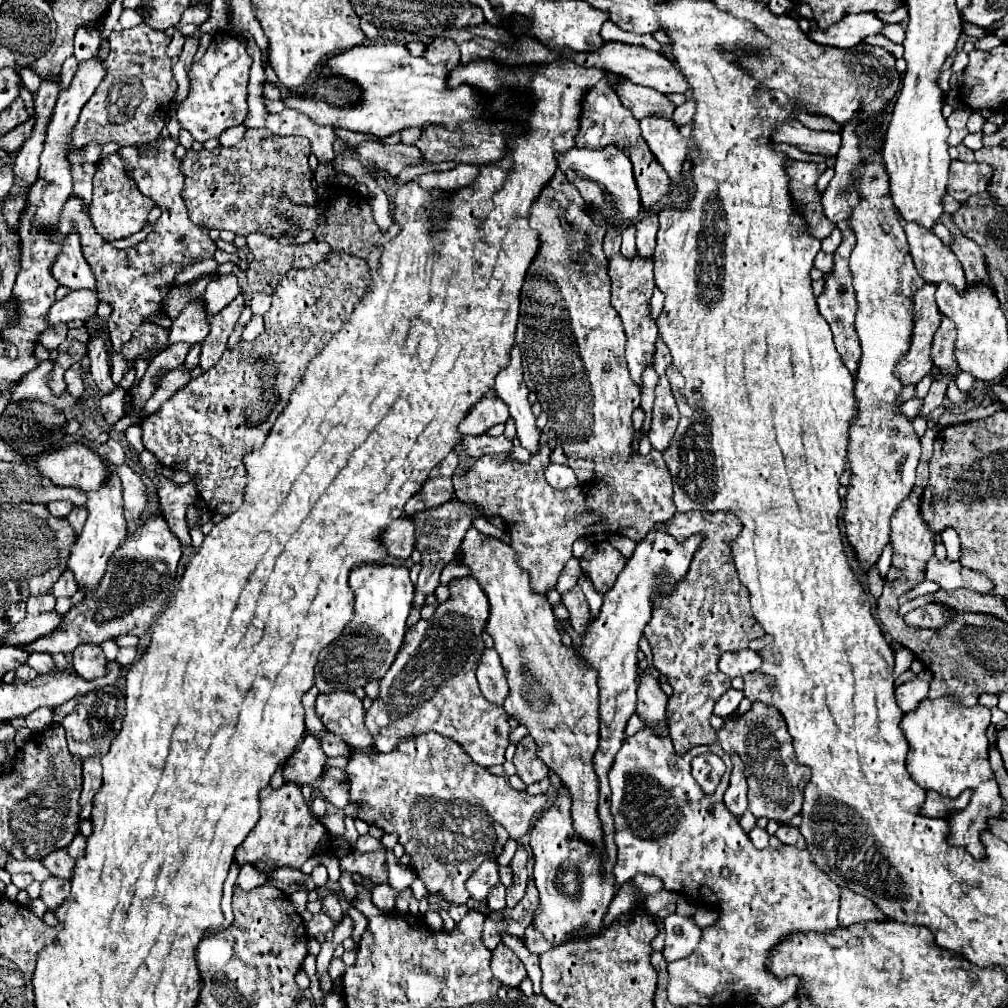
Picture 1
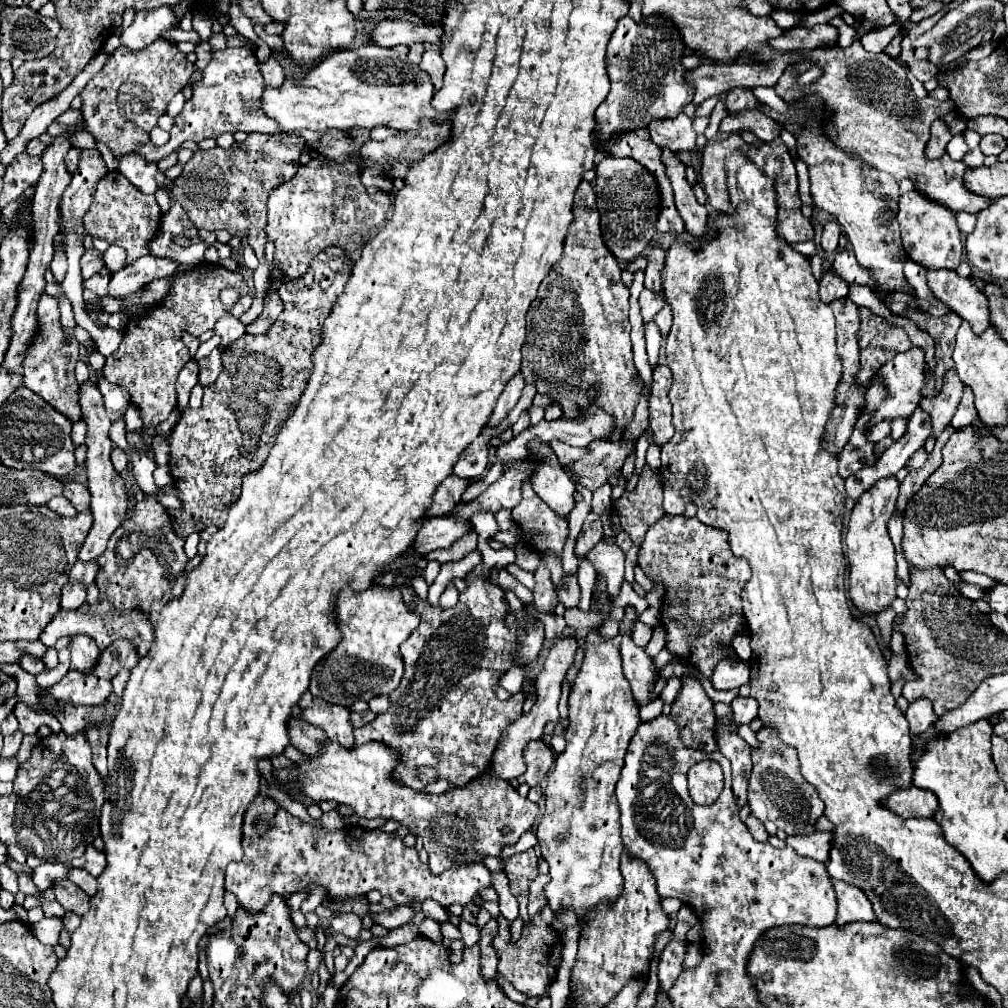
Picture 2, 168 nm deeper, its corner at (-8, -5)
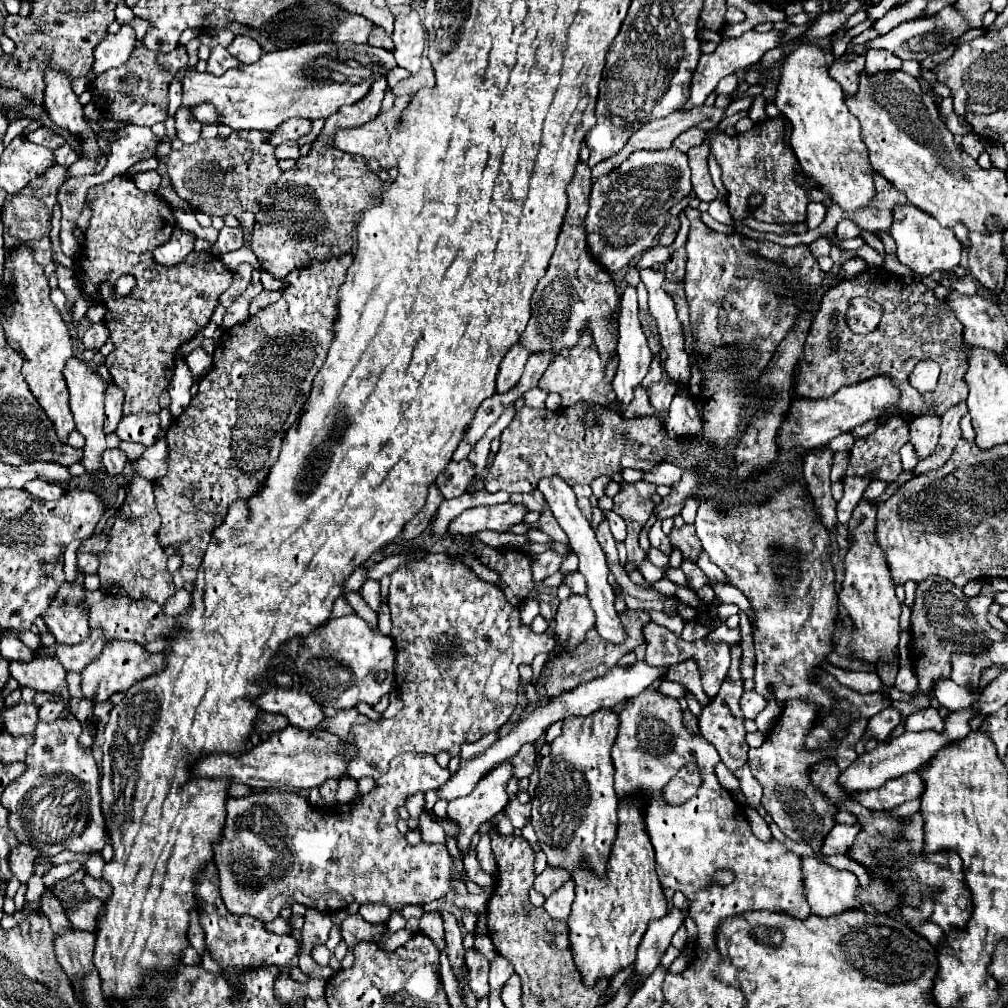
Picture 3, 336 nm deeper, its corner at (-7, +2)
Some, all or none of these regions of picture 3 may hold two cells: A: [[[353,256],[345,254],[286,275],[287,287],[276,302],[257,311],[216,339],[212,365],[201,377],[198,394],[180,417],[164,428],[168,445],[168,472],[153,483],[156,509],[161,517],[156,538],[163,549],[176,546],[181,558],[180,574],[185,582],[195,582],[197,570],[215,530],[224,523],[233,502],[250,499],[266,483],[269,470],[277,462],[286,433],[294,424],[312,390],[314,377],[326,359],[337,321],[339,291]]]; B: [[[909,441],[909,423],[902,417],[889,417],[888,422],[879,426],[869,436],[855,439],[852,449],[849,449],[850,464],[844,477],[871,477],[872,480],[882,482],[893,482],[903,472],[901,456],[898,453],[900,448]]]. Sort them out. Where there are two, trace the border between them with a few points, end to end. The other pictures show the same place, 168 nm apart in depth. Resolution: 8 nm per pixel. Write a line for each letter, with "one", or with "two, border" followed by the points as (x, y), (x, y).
A: one
B: one

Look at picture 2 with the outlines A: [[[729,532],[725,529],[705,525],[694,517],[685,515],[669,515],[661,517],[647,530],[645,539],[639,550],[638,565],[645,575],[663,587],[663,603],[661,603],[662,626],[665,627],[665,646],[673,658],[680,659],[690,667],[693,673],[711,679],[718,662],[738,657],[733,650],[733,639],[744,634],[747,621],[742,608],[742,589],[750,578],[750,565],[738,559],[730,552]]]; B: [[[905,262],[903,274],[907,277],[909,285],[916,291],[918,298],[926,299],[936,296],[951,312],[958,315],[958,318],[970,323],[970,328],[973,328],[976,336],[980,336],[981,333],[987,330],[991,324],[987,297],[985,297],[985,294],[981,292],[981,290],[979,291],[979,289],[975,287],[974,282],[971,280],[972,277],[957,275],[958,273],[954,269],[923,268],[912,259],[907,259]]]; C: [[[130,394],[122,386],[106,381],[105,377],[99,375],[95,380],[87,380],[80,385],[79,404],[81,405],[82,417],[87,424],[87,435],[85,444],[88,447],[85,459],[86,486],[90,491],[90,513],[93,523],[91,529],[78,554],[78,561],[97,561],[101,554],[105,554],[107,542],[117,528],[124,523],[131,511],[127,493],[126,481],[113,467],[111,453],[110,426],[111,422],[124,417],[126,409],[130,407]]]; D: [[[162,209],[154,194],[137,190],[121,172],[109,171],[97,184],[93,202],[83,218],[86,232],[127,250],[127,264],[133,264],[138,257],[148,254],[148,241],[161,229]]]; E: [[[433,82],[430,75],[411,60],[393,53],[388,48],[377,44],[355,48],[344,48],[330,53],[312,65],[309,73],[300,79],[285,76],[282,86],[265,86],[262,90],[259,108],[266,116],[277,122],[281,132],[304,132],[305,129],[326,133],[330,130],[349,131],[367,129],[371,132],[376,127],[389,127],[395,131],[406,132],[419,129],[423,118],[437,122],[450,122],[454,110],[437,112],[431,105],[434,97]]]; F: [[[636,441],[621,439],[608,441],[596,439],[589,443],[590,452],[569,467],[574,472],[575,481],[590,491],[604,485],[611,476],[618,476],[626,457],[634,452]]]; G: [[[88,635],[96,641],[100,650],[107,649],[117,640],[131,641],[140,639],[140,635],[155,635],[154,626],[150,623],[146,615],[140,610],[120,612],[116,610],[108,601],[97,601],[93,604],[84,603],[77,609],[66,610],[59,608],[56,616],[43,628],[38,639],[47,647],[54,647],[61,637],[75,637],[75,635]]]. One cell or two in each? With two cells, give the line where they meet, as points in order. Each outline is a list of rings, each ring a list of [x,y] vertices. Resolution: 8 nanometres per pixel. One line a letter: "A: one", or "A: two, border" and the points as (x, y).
A: one
B: two, border (925, 268), (926, 284), (935, 295)
C: two, border (95, 380), (103, 400), (105, 412), (112, 421)
D: one
E: one
F: one
G: one

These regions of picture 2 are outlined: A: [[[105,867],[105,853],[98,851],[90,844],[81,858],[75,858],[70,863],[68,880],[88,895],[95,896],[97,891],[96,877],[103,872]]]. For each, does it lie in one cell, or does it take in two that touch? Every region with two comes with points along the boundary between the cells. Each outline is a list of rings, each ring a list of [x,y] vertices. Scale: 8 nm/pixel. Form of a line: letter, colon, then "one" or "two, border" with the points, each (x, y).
A: two, border (70, 866), (87, 870), (95, 877)

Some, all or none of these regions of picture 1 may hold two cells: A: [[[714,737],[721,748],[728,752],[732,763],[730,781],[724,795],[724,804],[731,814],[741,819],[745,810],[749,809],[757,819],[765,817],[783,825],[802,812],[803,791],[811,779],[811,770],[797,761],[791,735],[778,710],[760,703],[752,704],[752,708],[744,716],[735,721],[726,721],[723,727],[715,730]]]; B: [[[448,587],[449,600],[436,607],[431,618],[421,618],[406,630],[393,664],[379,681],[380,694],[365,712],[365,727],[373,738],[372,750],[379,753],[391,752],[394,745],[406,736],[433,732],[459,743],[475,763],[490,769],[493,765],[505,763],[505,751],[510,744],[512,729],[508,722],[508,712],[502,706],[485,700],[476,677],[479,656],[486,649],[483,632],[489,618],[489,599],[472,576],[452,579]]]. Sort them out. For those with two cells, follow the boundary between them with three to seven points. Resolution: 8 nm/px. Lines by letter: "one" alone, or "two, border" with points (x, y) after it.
A: two, border (730, 755), (732, 753), (735, 754), (742, 762), (743, 775), (747, 787), (748, 808)
B: one

